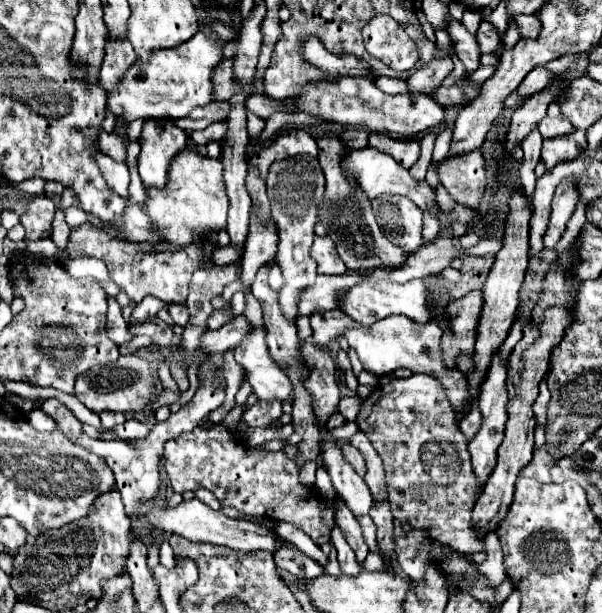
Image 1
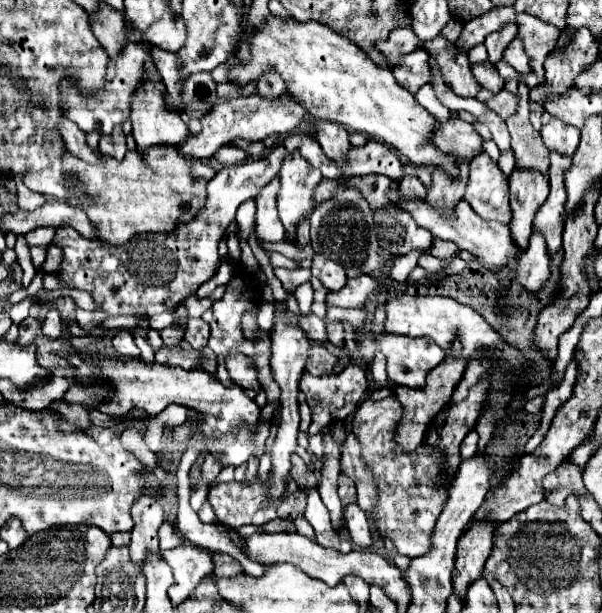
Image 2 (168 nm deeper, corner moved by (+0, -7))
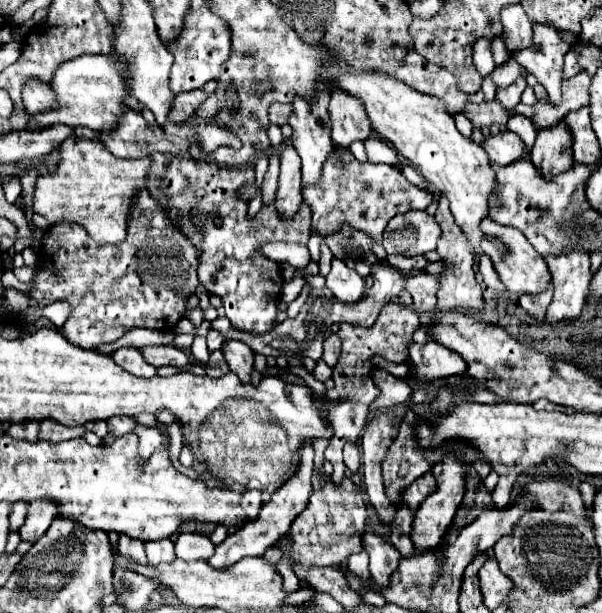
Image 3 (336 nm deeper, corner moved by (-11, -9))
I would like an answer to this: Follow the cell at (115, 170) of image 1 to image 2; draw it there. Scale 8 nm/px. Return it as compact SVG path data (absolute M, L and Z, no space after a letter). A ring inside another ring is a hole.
M62 117L62 119L60 119L58 133L60 133L66 149L68 149L72 155L76 155L76 157L80 157L80 159L84 159L84 161L88 161L88 163L96 163L96 161L100 159L100 157L98 157L98 155L100 155L98 149L90 149L90 147L86 145L84 133L82 133L82 131L76 127L76 123L72 123L68 117Z

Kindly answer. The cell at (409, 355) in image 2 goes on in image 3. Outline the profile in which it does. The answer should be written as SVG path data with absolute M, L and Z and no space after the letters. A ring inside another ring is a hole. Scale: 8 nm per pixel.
M429 341L425 345L411 343L407 361L411 363L407 377L419 383L445 379L449 375L461 375L467 369L465 361L455 351L449 351L435 341Z

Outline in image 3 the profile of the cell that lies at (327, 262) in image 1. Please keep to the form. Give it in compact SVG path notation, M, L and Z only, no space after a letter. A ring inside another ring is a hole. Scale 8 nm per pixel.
M333 259L327 275L327 287L343 303L355 303L365 295L365 281L353 269L347 269L347 265L339 259Z

